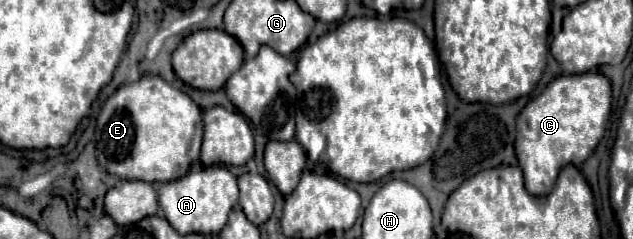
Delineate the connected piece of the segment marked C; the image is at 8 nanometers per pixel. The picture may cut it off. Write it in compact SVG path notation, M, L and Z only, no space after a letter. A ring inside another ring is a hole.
M599 71L581 75L561 75L545 91L529 101L517 117L515 155L525 175L525 189L531 195L547 195L553 189L557 173L565 165L579 167L605 135L607 115L611 111L611 83Z

